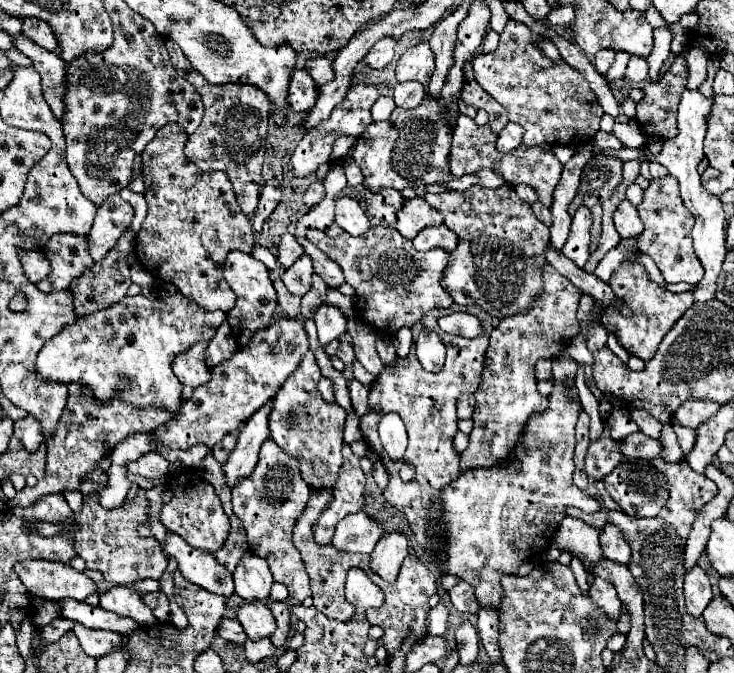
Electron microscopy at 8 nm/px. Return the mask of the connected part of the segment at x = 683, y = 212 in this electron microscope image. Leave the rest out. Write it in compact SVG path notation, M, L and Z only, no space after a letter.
M665 176L653 180L645 190L645 198L637 206L637 210L645 226L645 230L637 236L637 250L655 260L657 268L661 270L667 282L697 284L703 278L703 264L699 262L693 250L693 240L691 240L693 218L691 212L683 206L683 200L679 198L679 186L675 186L675 178Z

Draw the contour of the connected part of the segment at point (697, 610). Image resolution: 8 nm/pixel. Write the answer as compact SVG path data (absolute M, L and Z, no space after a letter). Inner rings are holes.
M695 566L695 570L691 570L691 574L685 574L683 594L685 594L687 614L701 616L703 610L707 608L707 604L711 602L713 594L711 594L709 578L707 578L707 574L699 566Z

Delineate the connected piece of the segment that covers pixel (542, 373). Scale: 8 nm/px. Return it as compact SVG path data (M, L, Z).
M539 360L535 364L535 378L537 380L549 380L551 378L551 360Z

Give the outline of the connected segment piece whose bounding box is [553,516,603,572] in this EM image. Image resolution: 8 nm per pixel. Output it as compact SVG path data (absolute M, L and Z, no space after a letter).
M567 516L555 533L553 543L557 548L567 549L578 556L588 572L599 558L603 558L603 552L599 550L599 534L601 530Z

